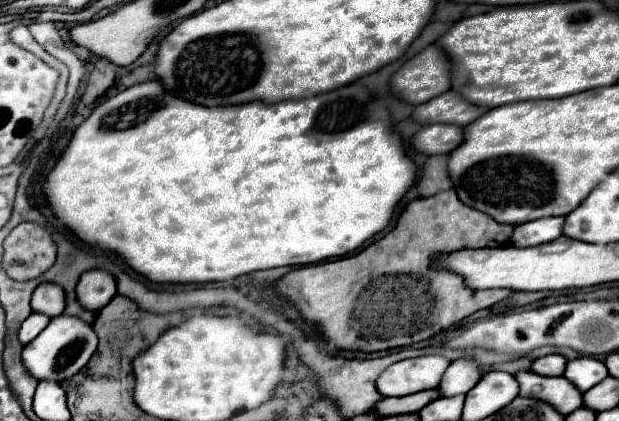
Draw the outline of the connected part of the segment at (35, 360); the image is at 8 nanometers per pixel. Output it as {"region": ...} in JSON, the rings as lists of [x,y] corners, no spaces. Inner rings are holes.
{"region":[[[57,315],[37,335],[37,339],[25,345],[23,363],[27,371],[37,379],[63,381],[69,375],[75,375],[77,371],[81,371],[81,367],[85,367],[85,363],[91,359],[95,349],[97,349],[97,335],[89,323],[71,315]]]}

